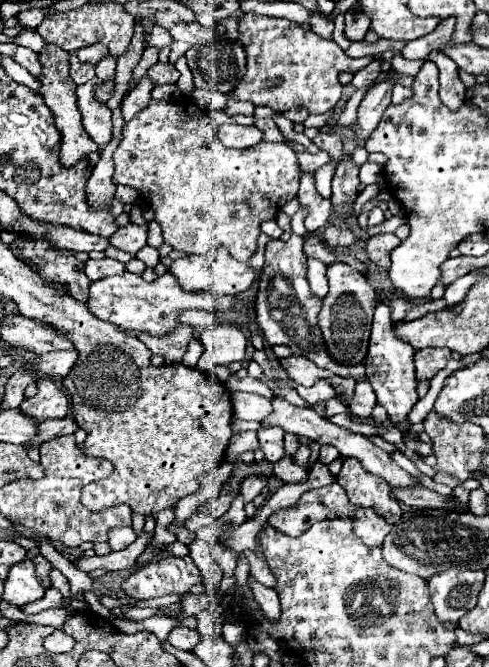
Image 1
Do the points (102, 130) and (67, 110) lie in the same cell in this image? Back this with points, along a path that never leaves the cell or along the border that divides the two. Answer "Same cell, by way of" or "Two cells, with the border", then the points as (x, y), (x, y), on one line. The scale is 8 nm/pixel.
Two cells, with the border (77, 86), (75, 91), (76, 102), (82, 117), (83, 129), (101, 147)

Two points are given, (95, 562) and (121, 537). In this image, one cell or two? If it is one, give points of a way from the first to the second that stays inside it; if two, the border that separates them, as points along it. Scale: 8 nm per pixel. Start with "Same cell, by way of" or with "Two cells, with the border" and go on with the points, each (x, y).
Two cells, with the border (111, 551), (122, 551), (127, 549), (127, 547), (130, 546), (132, 542), (136, 541), (137, 537)

